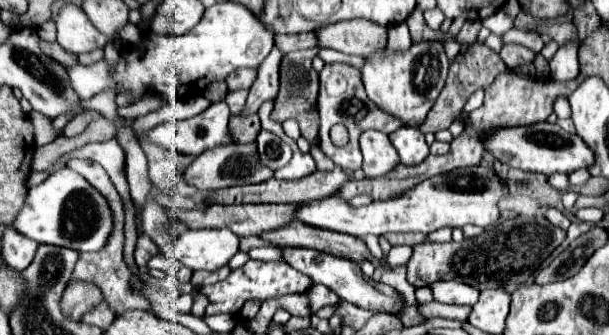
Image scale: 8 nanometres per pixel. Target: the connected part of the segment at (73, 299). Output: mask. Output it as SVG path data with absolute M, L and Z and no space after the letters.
M71 281L63 293L61 309L65 317L81 319L83 313L93 309L103 299L101 289L95 283L87 281Z

